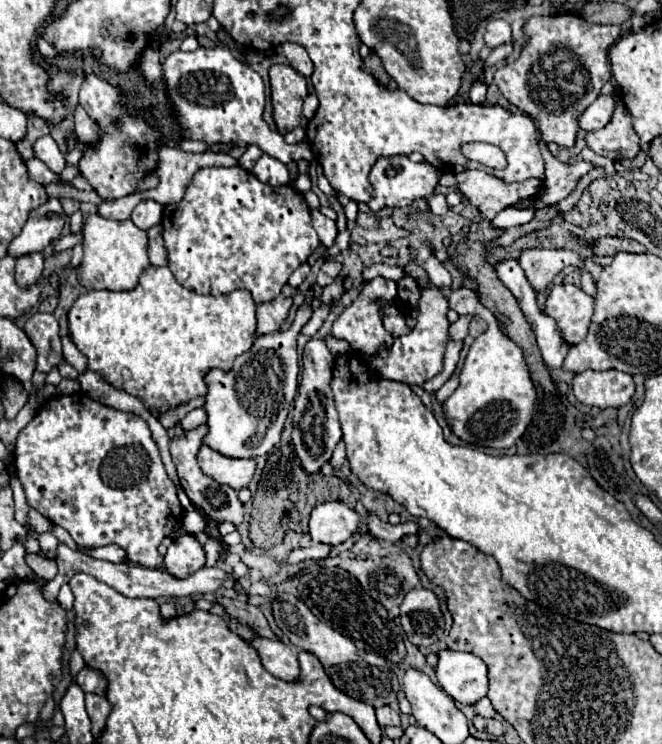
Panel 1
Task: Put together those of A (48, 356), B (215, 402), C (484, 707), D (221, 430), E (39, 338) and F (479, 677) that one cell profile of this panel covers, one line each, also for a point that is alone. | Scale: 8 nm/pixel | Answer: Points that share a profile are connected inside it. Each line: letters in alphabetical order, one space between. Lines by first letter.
A E
B D
C
F

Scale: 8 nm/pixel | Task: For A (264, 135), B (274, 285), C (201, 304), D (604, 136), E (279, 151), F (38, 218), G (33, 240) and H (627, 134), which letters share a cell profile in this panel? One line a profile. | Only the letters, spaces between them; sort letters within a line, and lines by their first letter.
A E
B
C
D H
F G

